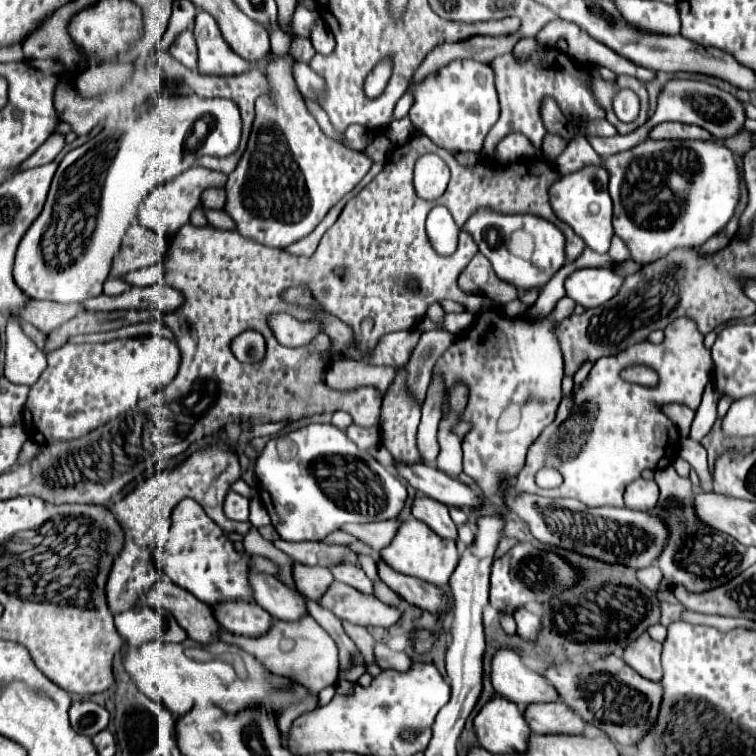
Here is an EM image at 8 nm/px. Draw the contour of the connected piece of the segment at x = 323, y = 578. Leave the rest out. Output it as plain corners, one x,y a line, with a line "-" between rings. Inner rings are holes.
296,562
292,566
292,578
296,588
308,598
308,600
318,600
320,594
324,592
324,588
328,588
328,584
334,582
334,576
328,568
320,568
320,566
306,566

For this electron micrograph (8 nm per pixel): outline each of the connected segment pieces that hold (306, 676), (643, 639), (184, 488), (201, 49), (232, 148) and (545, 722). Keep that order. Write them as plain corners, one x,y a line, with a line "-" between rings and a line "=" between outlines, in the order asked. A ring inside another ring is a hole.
304,616
300,624
284,624
276,620
276,632
268,632
268,636
262,636
260,640
244,640
244,636
232,636
230,632
224,632
220,640
236,644
246,652
254,652
276,674
296,676
296,680
304,680
304,684
308,684
316,694
328,684
336,684
338,680
338,646
312,616
=
648,634
640,636
636,644
628,644
624,650
624,662
636,670
640,676
660,682
662,680
662,666
660,666
662,644
654,642
=
212,446
204,448
200,452
194,452
180,468
154,474
150,480
142,482
134,492
130,492
126,498
116,502
112,506
112,512
116,512
116,518
120,518
120,526
124,526
126,532
126,546
116,558
116,564
112,568
112,576
108,580
108,606
112,614
124,612
132,606
136,606
138,598
160,580
160,572
156,570
154,562
154,550
162,548
170,538
170,512
176,508
176,504
184,498
198,500
198,504
204,508
204,512
218,522
218,526
226,532
238,532
246,534
252,530
250,522
234,522
224,516
222,502
228,494
230,486
240,478
240,464
232,450
226,446
=
208,12
196,14
194,38
198,44
198,72
200,74
242,74
252,68
226,44
216,20
=
160,94
150,112
140,118
128,118
120,124
102,130
80,148
70,150
60,162
44,210
24,234
14,262
16,284
34,300
52,300
62,304
84,302
102,294
102,286
110,276
114,258
120,250
126,230
134,224
144,198
158,186
174,180
188,168
198,164
202,156
232,156
240,146
242,116
232,100
200,98
200,96
170,96
=
564,702
560,704
532,704
524,710
534,734
570,734
582,736
586,722

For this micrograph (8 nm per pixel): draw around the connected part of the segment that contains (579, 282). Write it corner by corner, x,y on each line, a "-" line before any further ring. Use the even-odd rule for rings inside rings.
582,268
566,278
566,294
584,308
606,304
620,292
624,278
610,268

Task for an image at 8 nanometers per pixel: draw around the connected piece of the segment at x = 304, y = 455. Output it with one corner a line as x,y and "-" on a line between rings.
308,424
268,440
256,458
260,498
282,540
324,540
344,524
376,522
398,516
406,488
370,452
360,450
332,424

